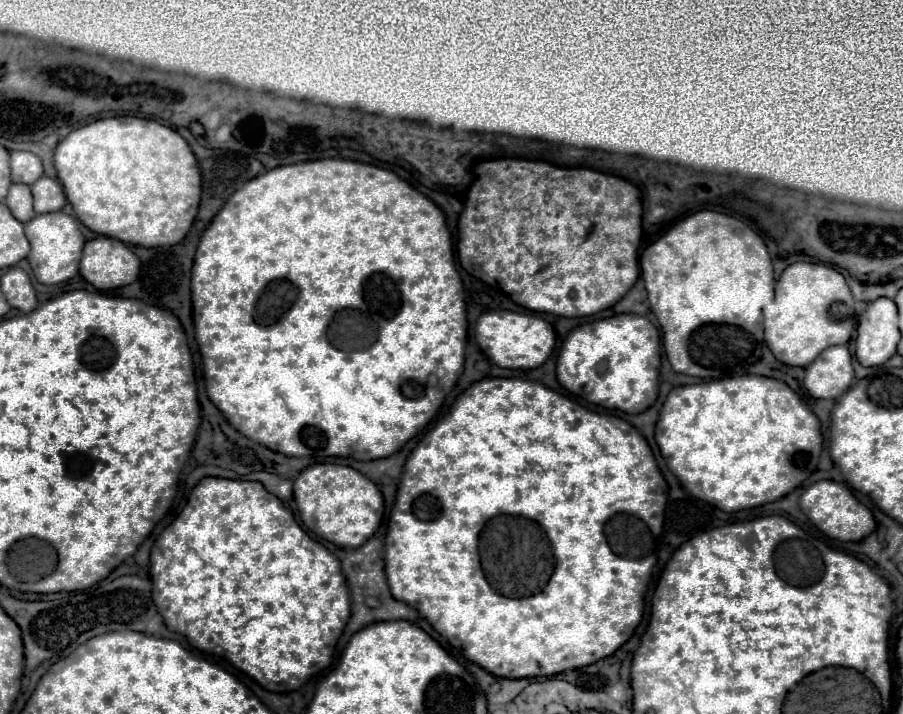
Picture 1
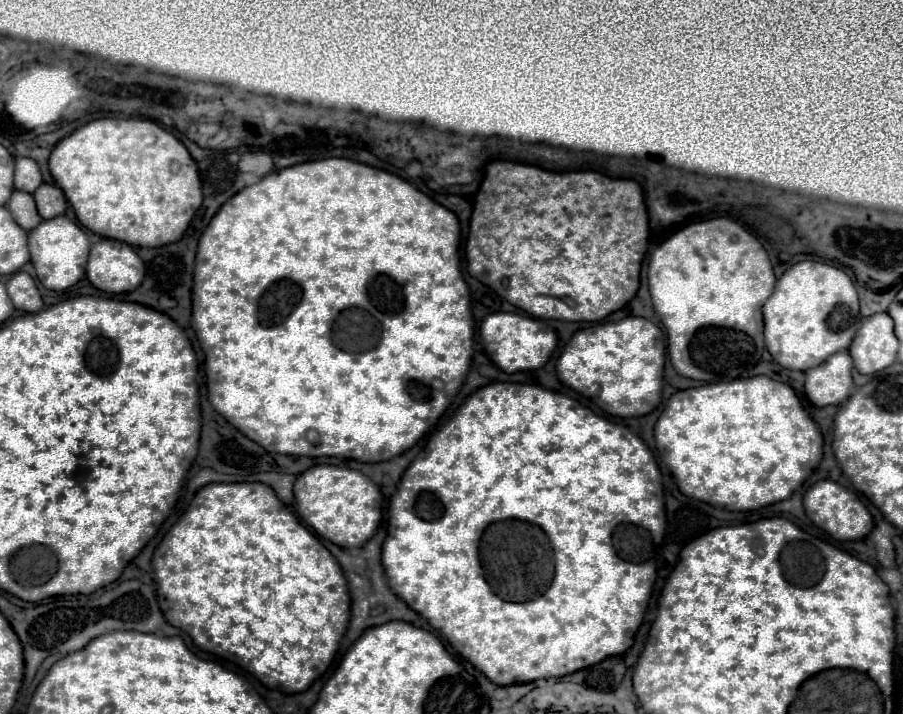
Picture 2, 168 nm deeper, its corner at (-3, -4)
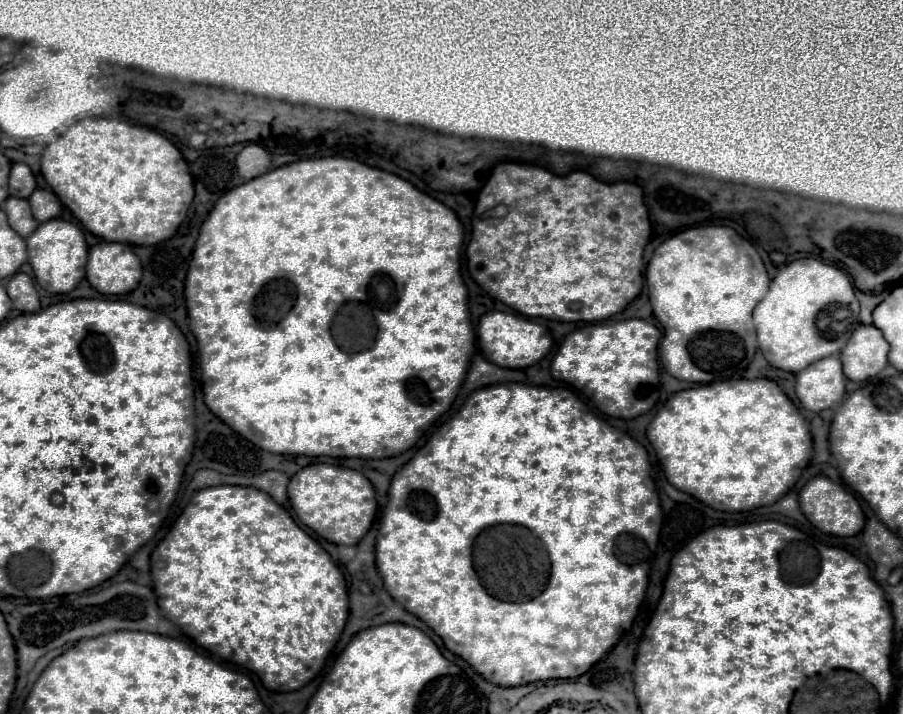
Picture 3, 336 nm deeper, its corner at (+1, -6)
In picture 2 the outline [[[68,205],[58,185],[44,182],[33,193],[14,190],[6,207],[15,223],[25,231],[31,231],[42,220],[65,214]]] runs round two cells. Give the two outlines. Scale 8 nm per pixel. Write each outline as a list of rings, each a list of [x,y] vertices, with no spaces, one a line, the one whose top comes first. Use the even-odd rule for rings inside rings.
[[[44,182],[32,195],[42,220],[53,219],[53,217],[65,214],[69,205],[62,189],[56,184]]]
[[[14,190],[6,207],[11,212],[15,223],[23,227],[25,231],[35,229],[42,221],[32,193]]]

